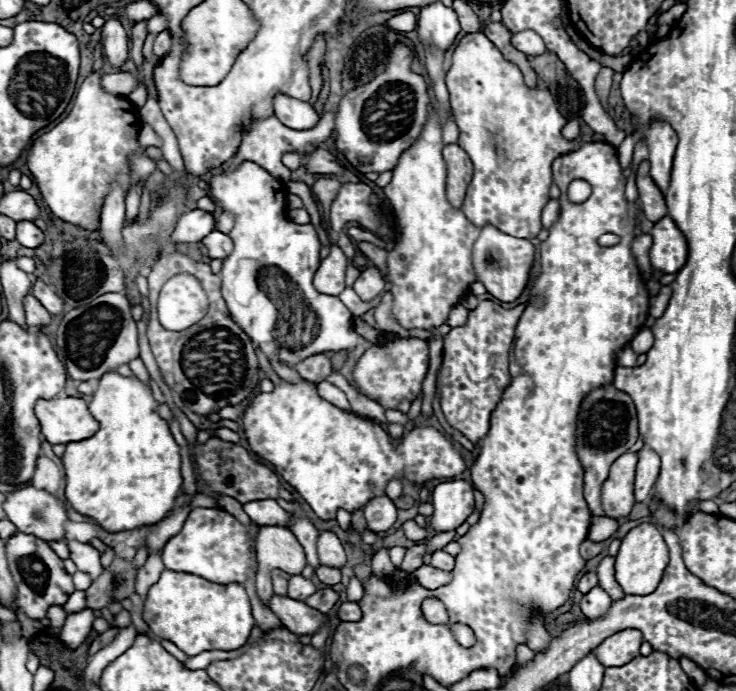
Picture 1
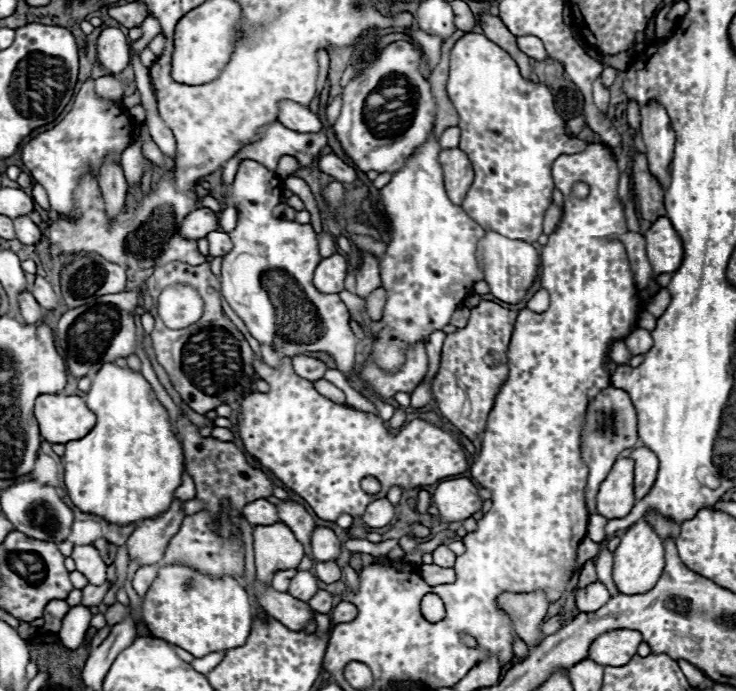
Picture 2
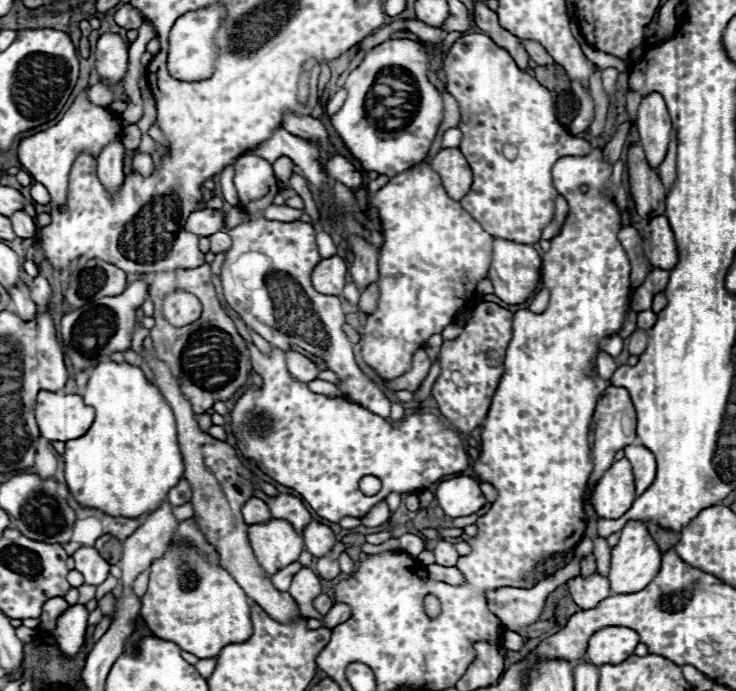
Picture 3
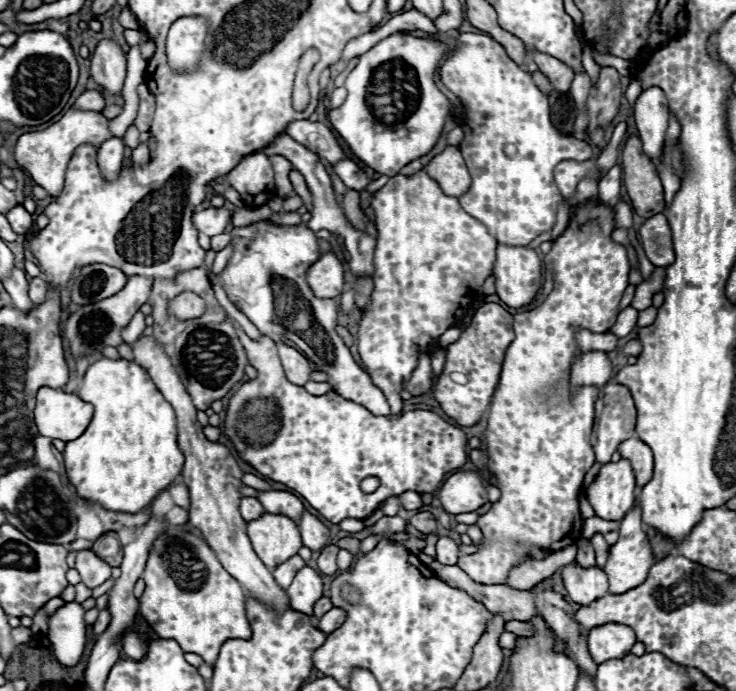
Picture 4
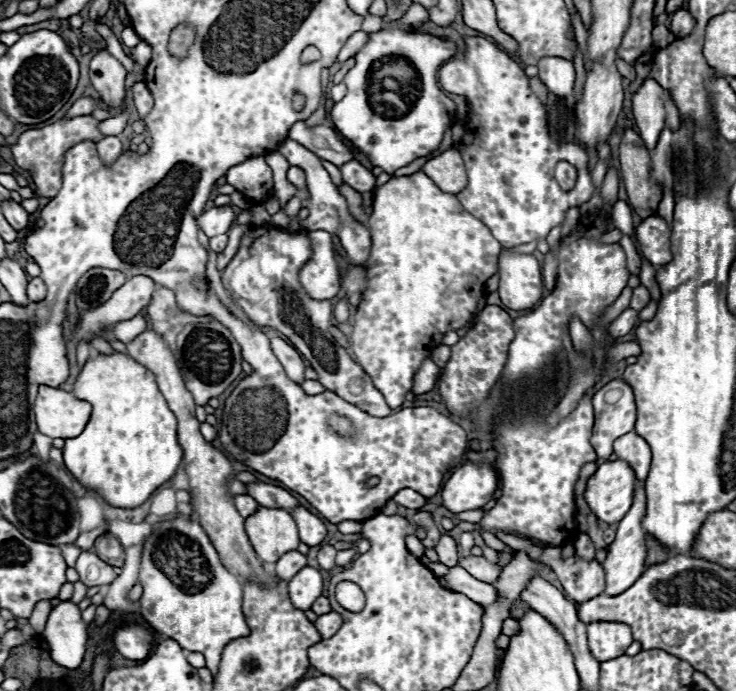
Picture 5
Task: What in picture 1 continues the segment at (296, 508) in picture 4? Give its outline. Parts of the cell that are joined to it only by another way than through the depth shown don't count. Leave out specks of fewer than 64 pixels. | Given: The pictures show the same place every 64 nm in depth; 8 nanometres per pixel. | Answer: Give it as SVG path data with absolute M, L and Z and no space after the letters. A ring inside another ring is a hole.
M290 514L290 530L296 534L296 538L300 540L300 544L306 550L306 558L308 564L318 570L320 560L318 560L318 552L316 552L316 542L318 542L318 530L310 524L308 518L298 518Z

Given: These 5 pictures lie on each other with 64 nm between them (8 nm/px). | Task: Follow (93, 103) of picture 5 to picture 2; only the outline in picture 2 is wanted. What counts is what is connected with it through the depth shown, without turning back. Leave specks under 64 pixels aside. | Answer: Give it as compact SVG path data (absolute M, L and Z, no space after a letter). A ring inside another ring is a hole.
M112 74L96 80L96 94L104 96L104 98L110 98L110 100L116 100L116 102L122 100L126 88L128 88L128 82L120 80L118 76L112 76Z

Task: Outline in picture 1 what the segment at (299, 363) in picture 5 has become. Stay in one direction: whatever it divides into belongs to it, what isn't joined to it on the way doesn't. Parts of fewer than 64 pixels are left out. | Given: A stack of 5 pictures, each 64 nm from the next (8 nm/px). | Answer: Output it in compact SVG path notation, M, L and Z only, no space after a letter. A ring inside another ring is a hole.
M318 354L318 356L310 356L308 360L302 360L300 364L294 366L294 370L308 382L322 382L332 374L332 362L330 356L326 354Z

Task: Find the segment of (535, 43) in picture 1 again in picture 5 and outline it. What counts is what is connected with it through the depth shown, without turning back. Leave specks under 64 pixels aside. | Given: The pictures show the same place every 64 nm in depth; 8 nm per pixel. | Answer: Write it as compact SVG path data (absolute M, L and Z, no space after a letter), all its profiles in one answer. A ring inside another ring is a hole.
M544 56L538 60L540 68L540 78L548 86L548 90L556 96L570 96L574 88L574 64L564 58L554 58L554 56Z

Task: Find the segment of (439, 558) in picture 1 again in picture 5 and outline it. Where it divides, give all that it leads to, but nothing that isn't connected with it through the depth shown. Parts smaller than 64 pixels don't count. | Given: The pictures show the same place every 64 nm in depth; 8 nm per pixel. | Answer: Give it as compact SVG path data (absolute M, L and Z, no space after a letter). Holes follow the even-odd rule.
M442 534L438 544L436 544L436 552L438 552L442 564L446 564L446 566L456 566L458 564L458 544L452 536Z

